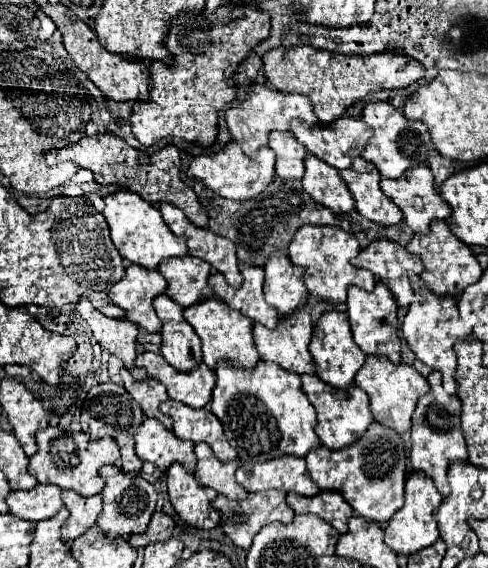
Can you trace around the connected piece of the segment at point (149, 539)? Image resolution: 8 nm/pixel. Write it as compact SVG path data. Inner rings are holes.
M155 511L153 517L151 517L151 523L147 527L147 531L145 533L139 533L139 535L131 535L129 545L135 547L135 549L141 549L141 547L145 547L149 543L167 541L173 535L173 529L175 529L173 517L169 517L163 511Z

